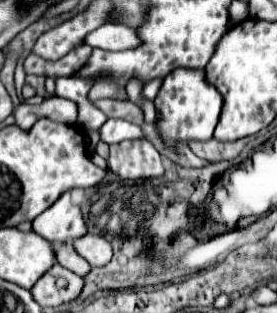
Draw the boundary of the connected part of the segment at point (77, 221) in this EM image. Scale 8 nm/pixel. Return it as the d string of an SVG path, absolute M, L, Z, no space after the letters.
M63 192L51 208L47 208L43 214L39 214L39 216L35 218L35 232L37 232L39 236L43 236L45 240L49 240L51 244L63 244L65 240L73 240L73 238L77 238L77 236L87 234L87 228L85 228L85 222L83 222L83 214L81 214L79 206L75 206L75 204L71 202L69 192Z

